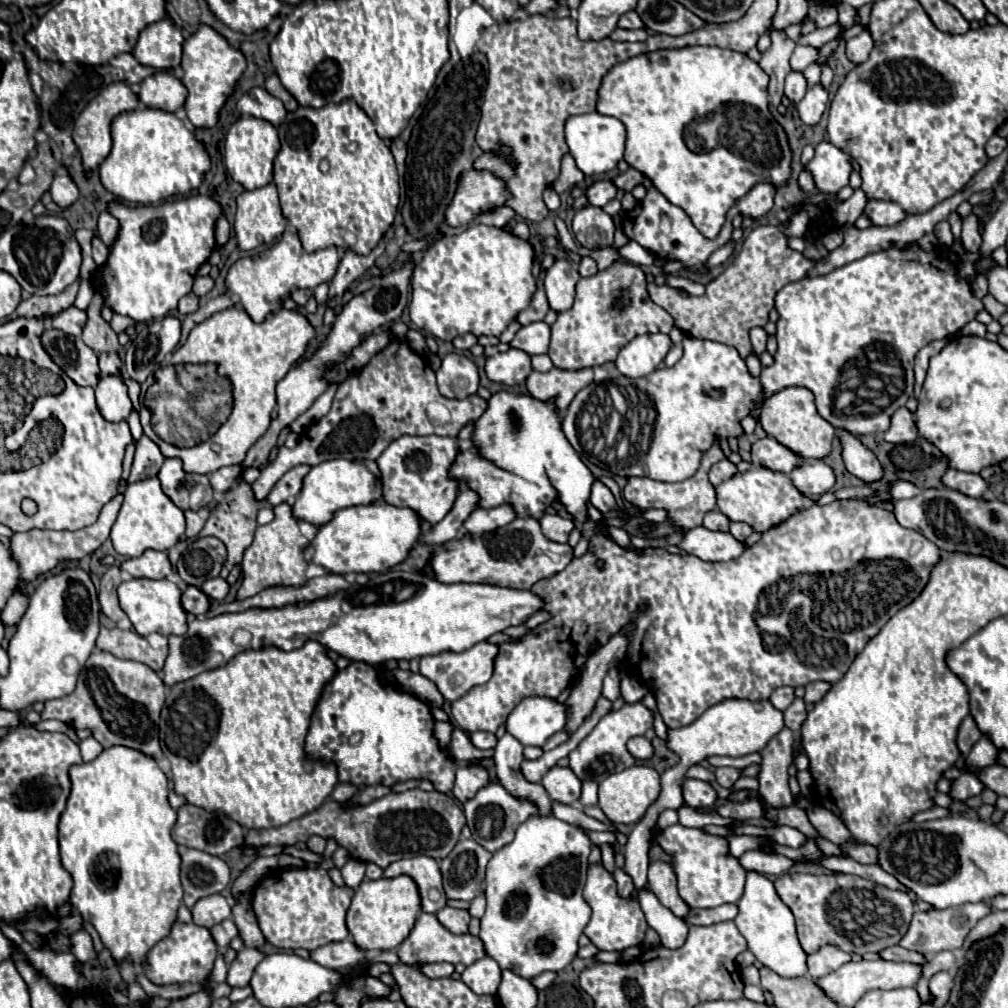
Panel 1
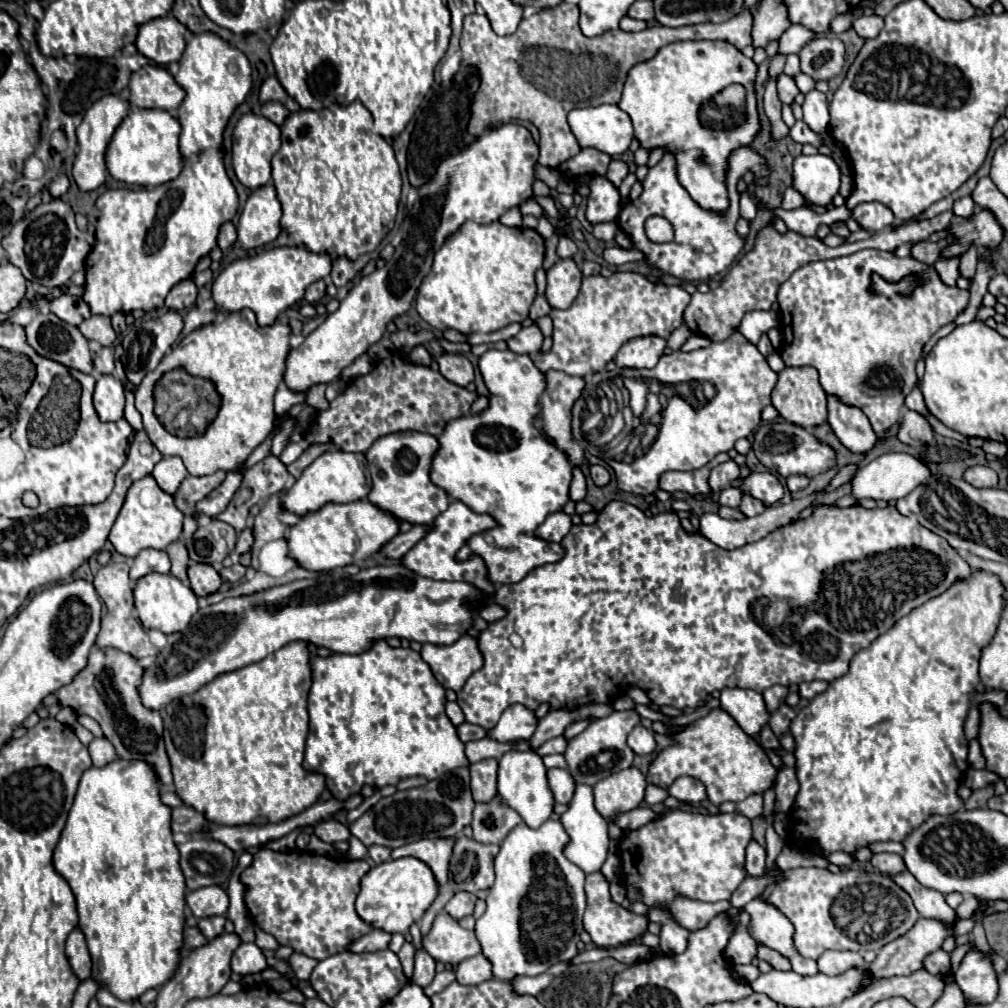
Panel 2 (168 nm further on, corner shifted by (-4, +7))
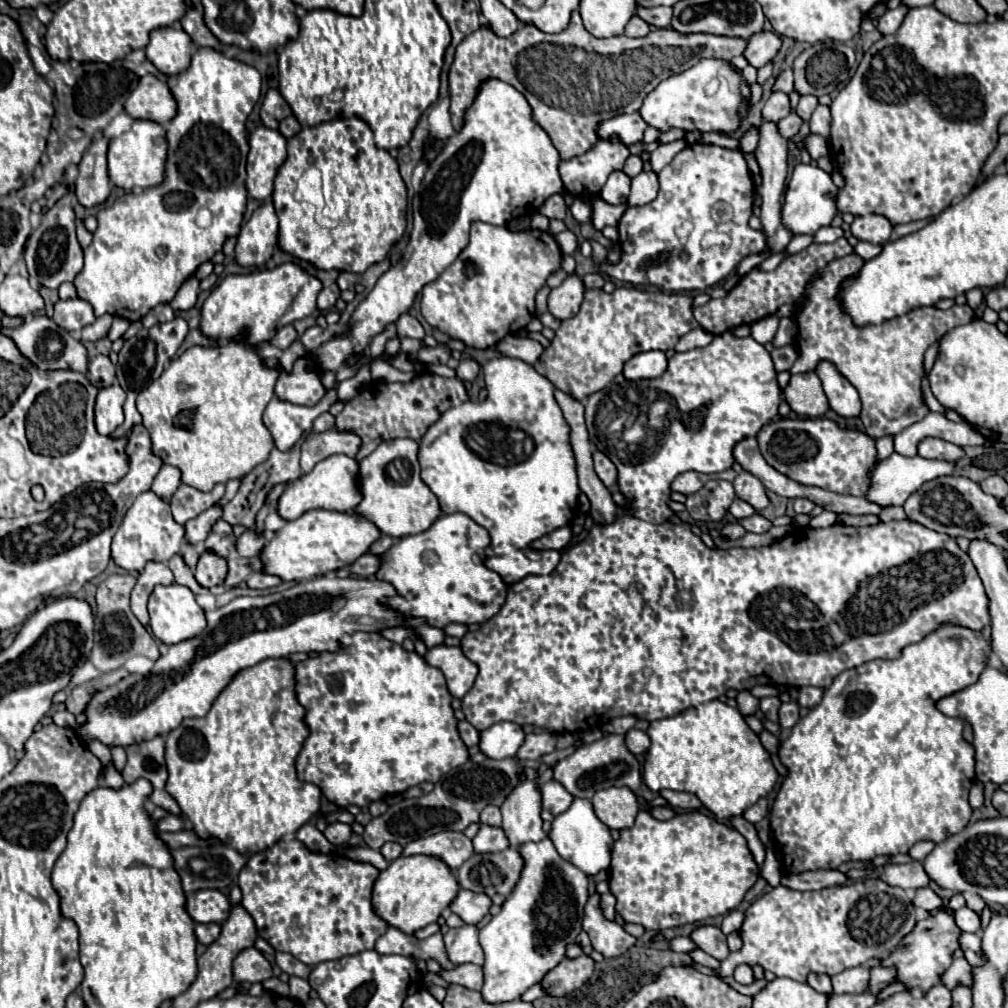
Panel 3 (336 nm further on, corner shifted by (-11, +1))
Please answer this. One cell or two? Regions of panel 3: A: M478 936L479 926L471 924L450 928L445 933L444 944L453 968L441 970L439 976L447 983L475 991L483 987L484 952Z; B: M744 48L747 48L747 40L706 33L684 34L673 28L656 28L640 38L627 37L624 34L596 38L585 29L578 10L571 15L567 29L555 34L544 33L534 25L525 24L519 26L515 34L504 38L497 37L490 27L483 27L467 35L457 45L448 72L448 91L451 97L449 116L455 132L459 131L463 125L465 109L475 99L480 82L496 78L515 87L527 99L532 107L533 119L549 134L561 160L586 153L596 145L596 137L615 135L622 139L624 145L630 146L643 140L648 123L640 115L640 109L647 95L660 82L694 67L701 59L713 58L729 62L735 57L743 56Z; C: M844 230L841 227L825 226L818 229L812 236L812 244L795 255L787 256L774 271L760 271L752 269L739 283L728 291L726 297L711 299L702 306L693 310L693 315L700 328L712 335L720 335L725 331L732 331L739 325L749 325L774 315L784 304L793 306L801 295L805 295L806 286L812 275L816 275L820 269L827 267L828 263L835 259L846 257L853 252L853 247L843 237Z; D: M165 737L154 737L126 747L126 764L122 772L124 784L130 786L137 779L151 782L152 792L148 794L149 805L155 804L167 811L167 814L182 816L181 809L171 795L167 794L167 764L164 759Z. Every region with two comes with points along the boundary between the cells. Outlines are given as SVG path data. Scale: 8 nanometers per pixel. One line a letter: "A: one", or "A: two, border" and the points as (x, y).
A: two, border (453, 966), (463, 962), (472, 962), (481, 966)
B: two, border (639, 112), (617, 114), (604, 120), (597, 127), (596, 136)
C: two, border (842, 237), (831, 242), (812, 243)
D: one

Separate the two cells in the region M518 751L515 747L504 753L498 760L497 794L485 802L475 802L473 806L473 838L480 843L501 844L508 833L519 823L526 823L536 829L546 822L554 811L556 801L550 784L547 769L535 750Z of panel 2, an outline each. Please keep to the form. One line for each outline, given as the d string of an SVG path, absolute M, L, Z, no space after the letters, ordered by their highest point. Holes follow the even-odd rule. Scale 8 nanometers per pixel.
M515 747L504 753L498 760L497 794L503 798L506 805L518 812L523 823L536 829L546 822L554 811L556 801L550 784L548 784L547 769L541 757L535 750L518 751Z
M500 794L485 802L475 802L473 806L473 838L480 843L501 844L508 833L519 823L523 823L521 815L504 803Z

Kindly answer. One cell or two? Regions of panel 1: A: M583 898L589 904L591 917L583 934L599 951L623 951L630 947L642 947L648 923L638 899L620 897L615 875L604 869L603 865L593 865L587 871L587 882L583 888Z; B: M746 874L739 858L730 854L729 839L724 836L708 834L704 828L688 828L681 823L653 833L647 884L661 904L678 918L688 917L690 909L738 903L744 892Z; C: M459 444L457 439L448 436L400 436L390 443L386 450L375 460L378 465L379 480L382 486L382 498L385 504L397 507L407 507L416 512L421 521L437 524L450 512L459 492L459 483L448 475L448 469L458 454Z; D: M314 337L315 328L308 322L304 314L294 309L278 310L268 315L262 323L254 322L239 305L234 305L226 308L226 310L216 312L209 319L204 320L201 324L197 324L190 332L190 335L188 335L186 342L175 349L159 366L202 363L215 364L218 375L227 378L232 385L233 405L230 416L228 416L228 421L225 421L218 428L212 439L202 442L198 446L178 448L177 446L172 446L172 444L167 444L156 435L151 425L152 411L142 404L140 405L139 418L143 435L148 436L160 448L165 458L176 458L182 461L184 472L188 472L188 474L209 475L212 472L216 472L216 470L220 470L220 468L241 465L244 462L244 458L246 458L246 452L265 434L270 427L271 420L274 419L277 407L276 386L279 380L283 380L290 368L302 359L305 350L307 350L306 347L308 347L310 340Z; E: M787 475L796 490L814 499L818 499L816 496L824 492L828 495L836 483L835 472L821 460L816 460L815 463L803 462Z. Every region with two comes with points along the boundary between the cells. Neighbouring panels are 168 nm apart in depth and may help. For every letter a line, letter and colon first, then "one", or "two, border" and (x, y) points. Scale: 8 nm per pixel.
A: one
B: two, border (651, 845), (657, 845), (669, 857), (668, 862), (676, 878), (678, 895), (690, 908)
C: one
D: one
E: one

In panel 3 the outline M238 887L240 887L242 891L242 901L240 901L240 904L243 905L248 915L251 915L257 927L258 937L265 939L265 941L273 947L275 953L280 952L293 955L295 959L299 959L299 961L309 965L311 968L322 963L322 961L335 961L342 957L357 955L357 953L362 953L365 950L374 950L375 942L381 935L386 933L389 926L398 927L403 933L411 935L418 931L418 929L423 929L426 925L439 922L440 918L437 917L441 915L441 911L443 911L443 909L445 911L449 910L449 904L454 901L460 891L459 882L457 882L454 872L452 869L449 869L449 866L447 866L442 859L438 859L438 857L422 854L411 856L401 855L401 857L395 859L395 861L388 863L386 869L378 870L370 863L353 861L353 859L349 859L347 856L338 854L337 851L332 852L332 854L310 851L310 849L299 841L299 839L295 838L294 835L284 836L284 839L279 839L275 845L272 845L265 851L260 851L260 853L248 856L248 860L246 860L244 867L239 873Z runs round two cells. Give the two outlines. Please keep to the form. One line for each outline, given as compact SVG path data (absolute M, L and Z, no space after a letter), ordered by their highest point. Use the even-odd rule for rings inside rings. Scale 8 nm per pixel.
M294 835L284 836L265 851L248 856L238 878L238 887L242 891L240 904L251 915L258 937L265 939L275 953L288 953L314 968L322 961L335 961L374 950L377 939L386 933L390 925L377 915L372 903L372 891L379 872L370 863L353 861L337 851L315 853Z
M401 855L395 861L388 863L388 866L384 870L380 870L377 880L372 891L372 903L375 912L382 919L385 919L390 926L398 927L403 933L409 935L423 929L426 925L439 922L441 911L449 910L449 904L454 901L460 891L459 882L455 878L455 874L452 869L449 869L446 863L438 857L431 855Z

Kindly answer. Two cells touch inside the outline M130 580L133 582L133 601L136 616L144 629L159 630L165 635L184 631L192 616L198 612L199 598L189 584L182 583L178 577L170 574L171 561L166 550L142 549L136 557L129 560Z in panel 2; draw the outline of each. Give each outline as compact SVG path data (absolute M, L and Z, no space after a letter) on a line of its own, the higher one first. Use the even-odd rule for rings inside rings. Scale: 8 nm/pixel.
M142 549L136 557L129 560L131 569L129 576L132 582L136 582L140 577L148 575L148 573L170 574L171 561L166 550L160 549Z
M148 573L133 582L132 593L136 616L144 629L159 630L165 635L184 631L192 616L198 612L201 602L189 584L182 583L172 574Z

